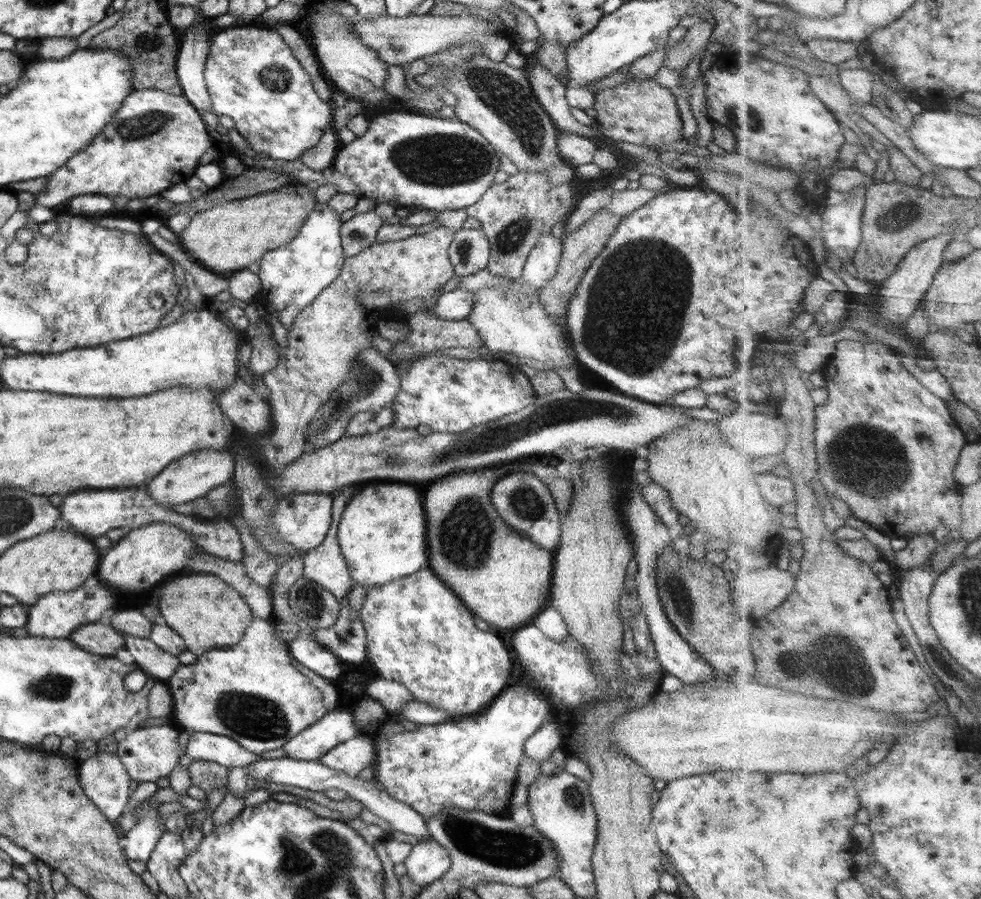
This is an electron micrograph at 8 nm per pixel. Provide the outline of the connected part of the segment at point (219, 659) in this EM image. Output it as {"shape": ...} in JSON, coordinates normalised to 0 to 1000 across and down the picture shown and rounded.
{"shape":[[[259,687],[245,714],[236,721],[211,723],[200,731],[200,736],[185,739],[179,744],[179,749],[169,759],[176,776],[175,804],[185,812],[232,819],[262,840],[288,832],[297,821],[336,791],[329,781],[328,769],[300,743],[298,733],[294,721],[290,721],[280,710],[277,690]]]}

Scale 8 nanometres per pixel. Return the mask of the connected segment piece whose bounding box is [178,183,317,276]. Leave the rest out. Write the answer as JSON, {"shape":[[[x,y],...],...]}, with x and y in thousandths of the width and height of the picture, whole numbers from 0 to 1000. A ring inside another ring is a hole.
{"shape":[[[302,204],[268,215],[246,222],[224,225],[212,234],[201,236],[188,258],[181,261],[188,280],[213,301],[232,307],[253,299],[257,293],[265,290],[271,279],[282,278],[298,269],[313,240],[322,230],[320,211]]]}

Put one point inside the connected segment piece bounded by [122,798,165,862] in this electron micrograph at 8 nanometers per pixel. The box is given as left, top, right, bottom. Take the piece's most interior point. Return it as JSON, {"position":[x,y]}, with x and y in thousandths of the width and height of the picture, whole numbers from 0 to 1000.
{"position":[142,937]}

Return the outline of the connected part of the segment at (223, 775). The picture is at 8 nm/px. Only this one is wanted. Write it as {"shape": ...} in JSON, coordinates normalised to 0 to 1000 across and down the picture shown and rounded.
{"shape":[[[196,845],[192,849],[196,872],[206,877],[212,884],[218,877],[231,874],[232,855],[221,848],[212,845]]]}

